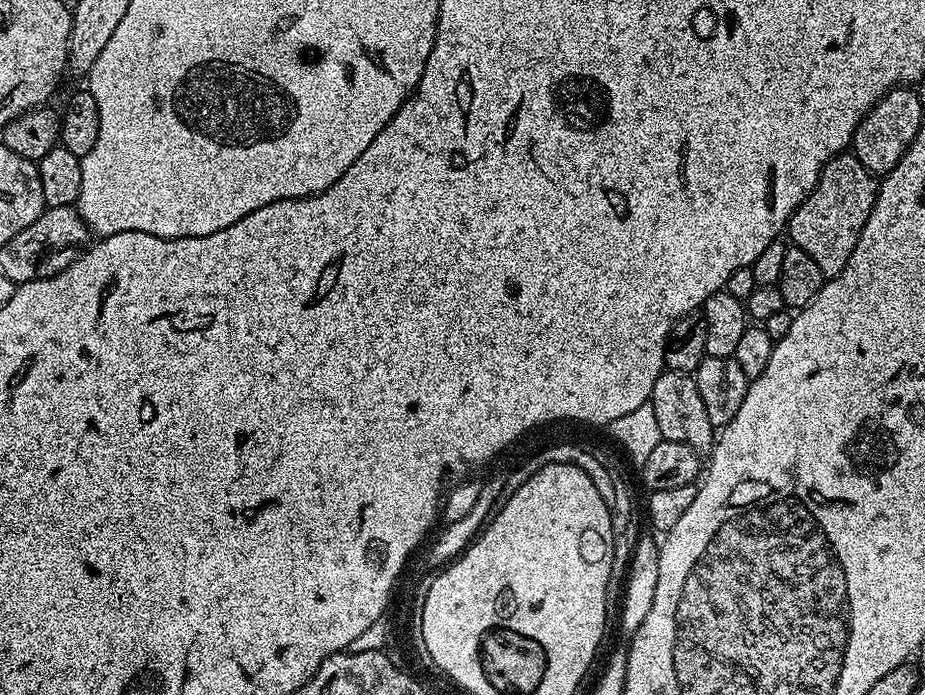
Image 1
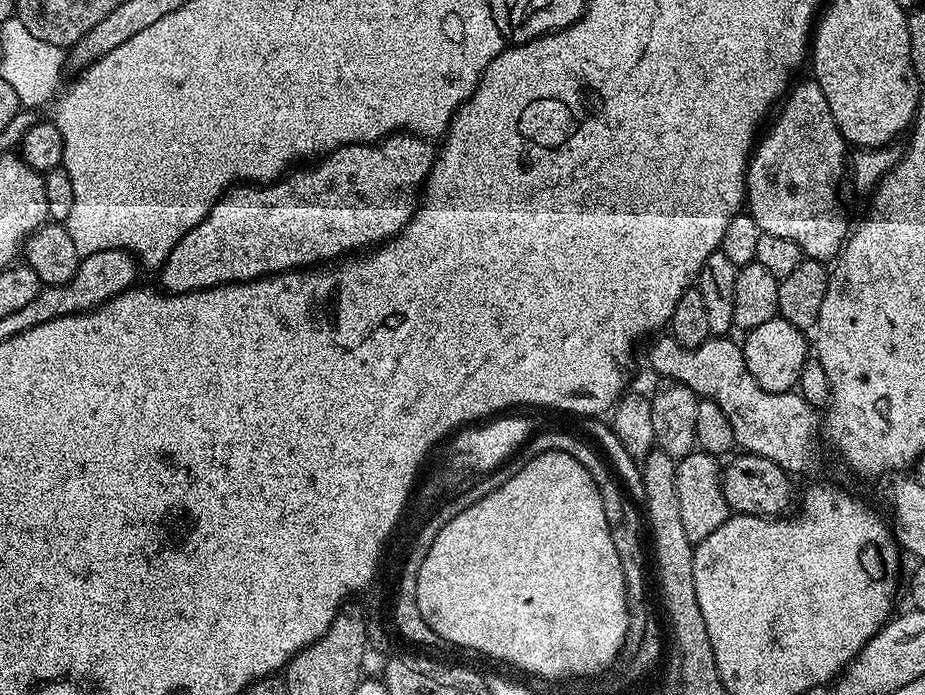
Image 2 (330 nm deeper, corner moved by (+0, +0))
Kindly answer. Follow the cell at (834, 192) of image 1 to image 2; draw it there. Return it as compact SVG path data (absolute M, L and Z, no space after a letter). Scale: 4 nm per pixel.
M815 78L807 79L789 87L775 113L776 121L774 116L767 125L768 133L766 128L752 149L744 174L746 211L754 218L754 222L758 222L761 232L778 234L778 238L787 238L796 243L809 260L832 262L839 256L844 248L844 241L850 235L850 223L848 224L848 216L844 213L844 200L840 197L840 183L843 180L845 183L846 180L850 148L834 122L834 114L830 114L830 102L826 102L822 86L818 86Z

